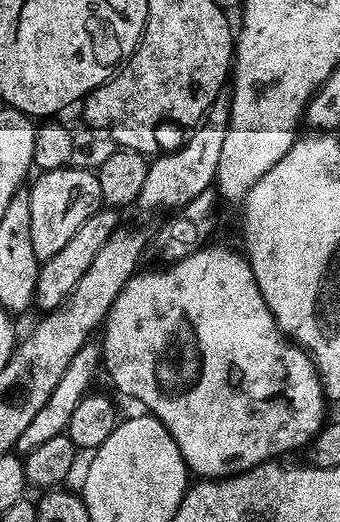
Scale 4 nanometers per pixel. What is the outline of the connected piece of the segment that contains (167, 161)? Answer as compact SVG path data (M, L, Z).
M226 91L219 93L218 98L211 103L204 120L178 148L163 152L150 161L144 187L136 202L137 208L142 208L146 213L154 213L157 209L177 211L192 199L196 199L200 191L215 184L220 167L220 150L224 148L224 135L230 126L230 96Z

